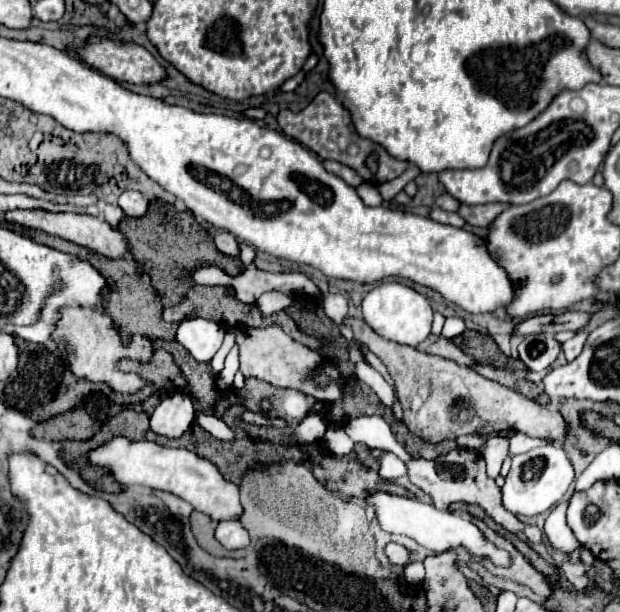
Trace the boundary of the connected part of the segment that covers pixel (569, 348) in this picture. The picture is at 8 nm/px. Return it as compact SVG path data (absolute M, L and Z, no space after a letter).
M580 329L572 339L568 339L566 343L562 343L562 351L564 351L564 355L566 355L568 361L574 361L582 353L586 337L588 337L588 333L584 329Z

